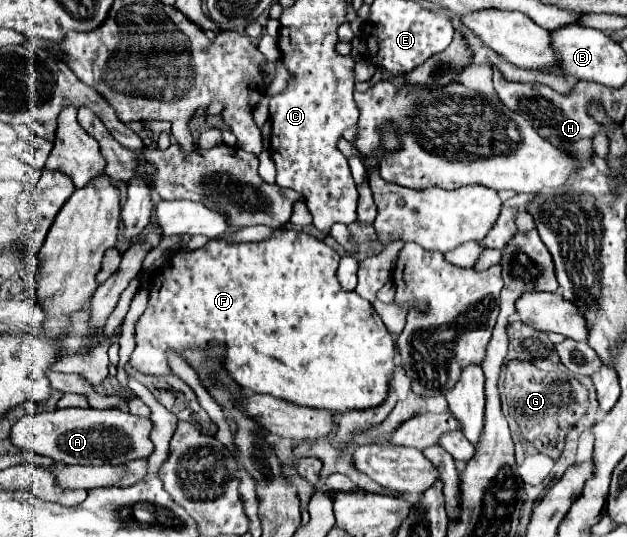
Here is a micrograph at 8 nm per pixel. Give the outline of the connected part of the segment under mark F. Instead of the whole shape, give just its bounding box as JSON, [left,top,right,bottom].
[129,229,395,413]

